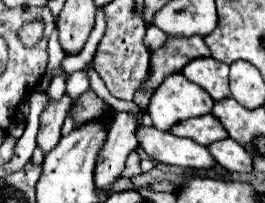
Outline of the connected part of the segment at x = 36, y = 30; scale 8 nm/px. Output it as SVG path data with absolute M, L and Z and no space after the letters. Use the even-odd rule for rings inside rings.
M30 20L30 22L26 22L22 28L20 28L20 42L24 44L24 46L34 46L34 44L38 44L38 40L42 40L42 34L44 34L44 22L42 20Z

